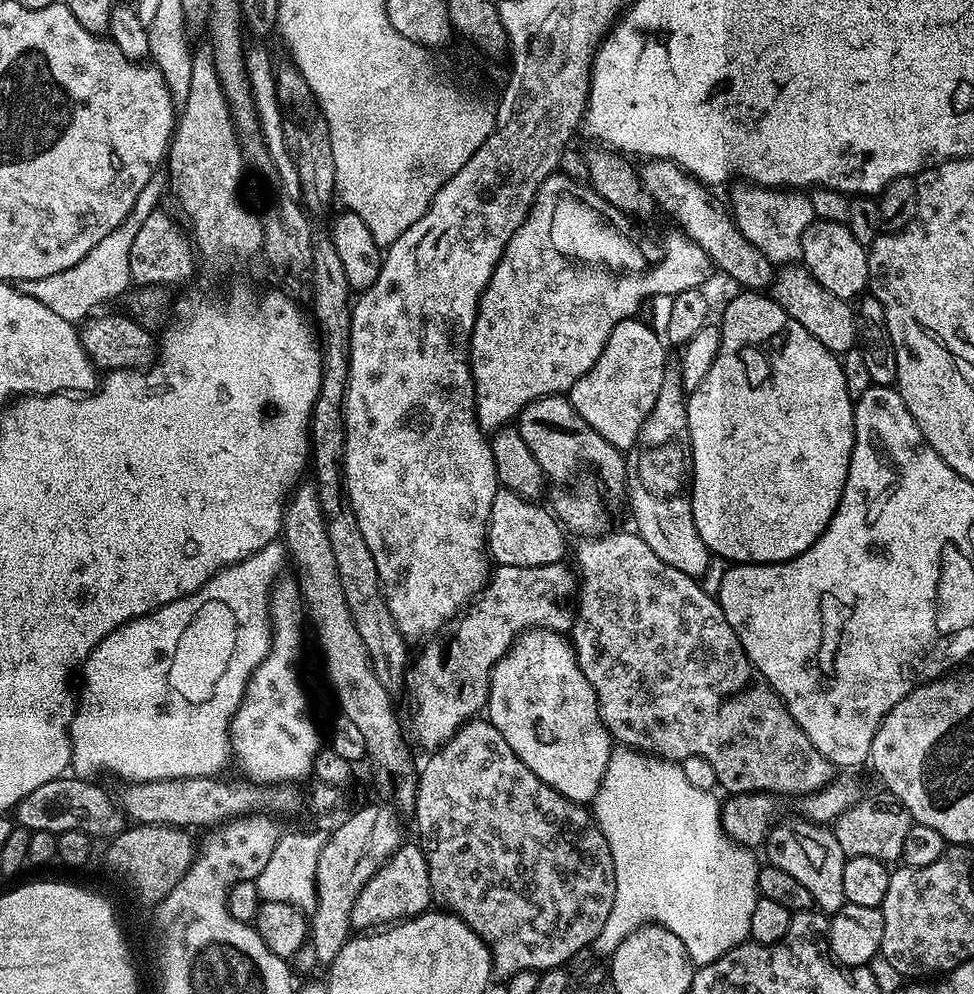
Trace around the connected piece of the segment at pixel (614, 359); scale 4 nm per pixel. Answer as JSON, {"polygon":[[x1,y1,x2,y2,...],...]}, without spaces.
{"polygon":[[640,318,623,320,610,330,610,338,606,338,606,346,602,354,598,354,598,362,568,391,568,401,578,410,578,414,610,446,627,450,634,446,638,438,638,430,642,430,642,422,654,410,654,402,658,402,658,390,662,386,662,378,666,371,664,364,665,341,652,329,648,322]]}

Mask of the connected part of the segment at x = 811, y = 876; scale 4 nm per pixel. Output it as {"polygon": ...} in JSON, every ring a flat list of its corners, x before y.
{"polygon":[[803,818,795,819,781,819,773,824,766,841,767,863,778,866,778,870,786,870,786,874,802,882,802,886,810,890,812,903,819,911,825,914,837,912,846,902,842,890,842,870,846,857,842,846,838,846,838,838,831,827]]}

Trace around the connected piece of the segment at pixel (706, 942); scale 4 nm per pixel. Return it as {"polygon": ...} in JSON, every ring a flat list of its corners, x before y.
{"polygon":[[623,746,613,751,598,794,590,802,590,811,610,846,614,862,614,906,610,906,606,926,596,935,597,957,611,957,622,938,643,924,660,924,670,934,676,934,696,966,722,958,722,954,749,939,750,914,754,914,758,899,756,887,761,865,756,864,757,853,753,849,735,844,724,833,720,824,721,801,716,800,716,795,715,791,698,790,698,786,691,785,675,760,661,760]]}

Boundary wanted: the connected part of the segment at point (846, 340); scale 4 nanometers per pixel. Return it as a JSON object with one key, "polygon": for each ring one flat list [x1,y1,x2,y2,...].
{"polygon":[[784,266,775,273,774,279,770,284,770,295,794,322,806,326,826,350,843,354,857,347,856,338,856,313,853,305,849,301,838,298,830,294,808,273,808,269,803,266]]}

